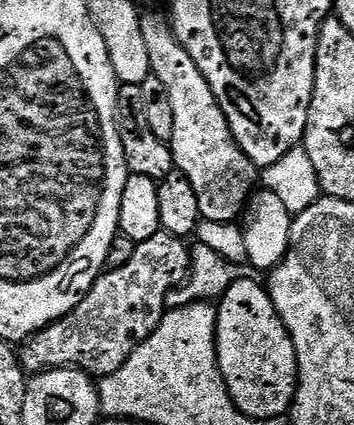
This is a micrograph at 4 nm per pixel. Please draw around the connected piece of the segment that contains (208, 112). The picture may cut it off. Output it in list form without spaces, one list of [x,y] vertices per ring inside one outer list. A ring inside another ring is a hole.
[[[150,25],[143,26],[142,32],[144,43],[148,45],[150,70],[162,84],[168,85],[172,113],[176,113],[176,126],[172,128],[169,141],[175,168],[188,177],[192,189],[196,189],[196,201],[200,201],[203,220],[220,223],[241,220],[259,182],[259,168],[255,167],[232,137],[224,109],[220,109],[208,81],[204,81],[204,73],[200,73],[196,61],[188,57],[173,34],[162,35],[160,28]]]

